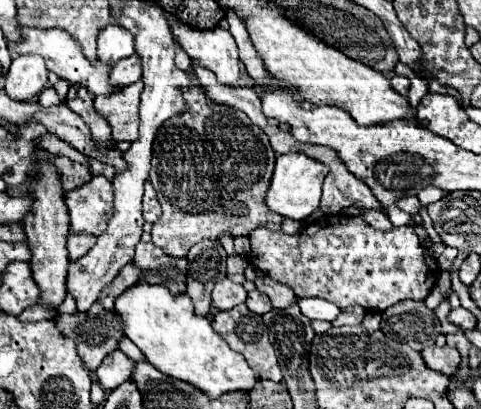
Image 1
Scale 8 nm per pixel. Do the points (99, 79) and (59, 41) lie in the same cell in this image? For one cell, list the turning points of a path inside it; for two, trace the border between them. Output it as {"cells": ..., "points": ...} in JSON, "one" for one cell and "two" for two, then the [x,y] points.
{"cells":"one","points":[[82,66],[68,62]]}

